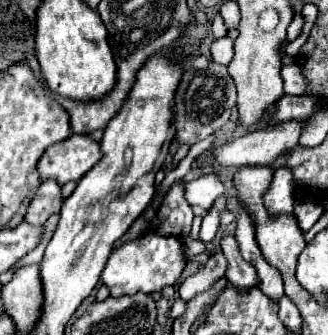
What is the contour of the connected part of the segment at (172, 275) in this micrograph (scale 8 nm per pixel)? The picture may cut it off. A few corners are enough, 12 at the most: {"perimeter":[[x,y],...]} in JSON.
{"perimeter":[[150,231],[114,249],[112,297],[178,285],[182,239]]}

